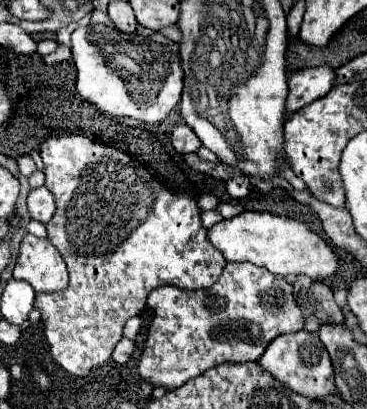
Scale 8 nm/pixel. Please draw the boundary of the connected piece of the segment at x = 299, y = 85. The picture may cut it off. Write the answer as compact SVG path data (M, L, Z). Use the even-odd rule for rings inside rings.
M315 67L301 69L289 75L289 97L287 97L287 115L299 111L301 107L321 99L335 85L335 69Z

